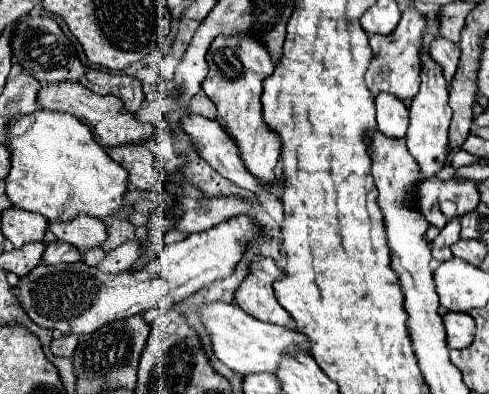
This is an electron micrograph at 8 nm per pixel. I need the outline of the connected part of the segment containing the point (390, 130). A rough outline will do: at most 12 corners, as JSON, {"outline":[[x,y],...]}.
{"outline":[[377,94],[377,128],[405,138],[409,108],[393,94]]}

